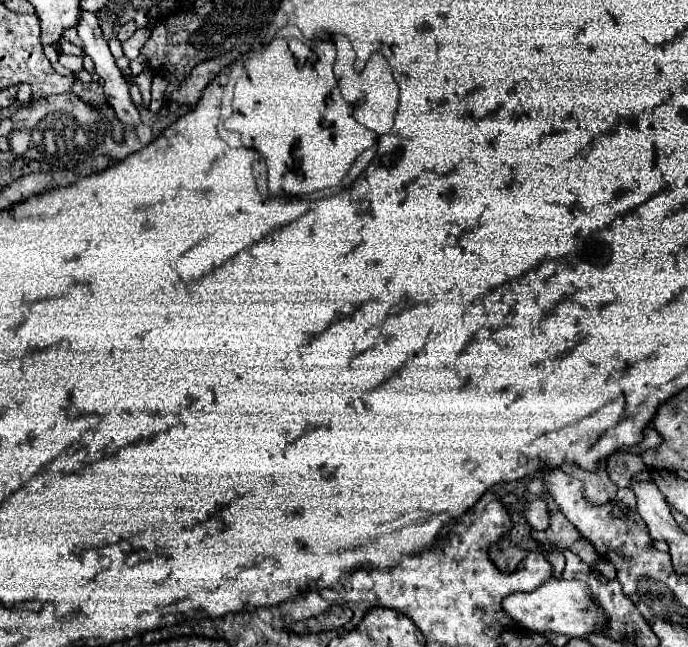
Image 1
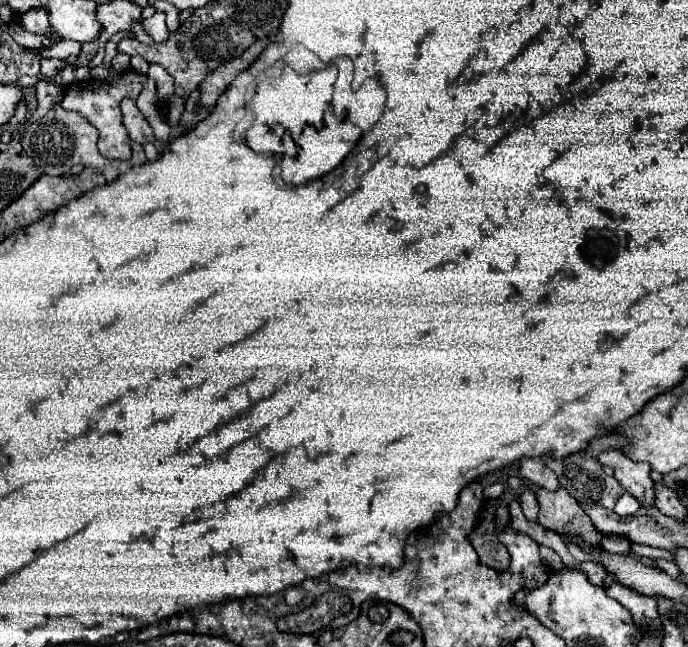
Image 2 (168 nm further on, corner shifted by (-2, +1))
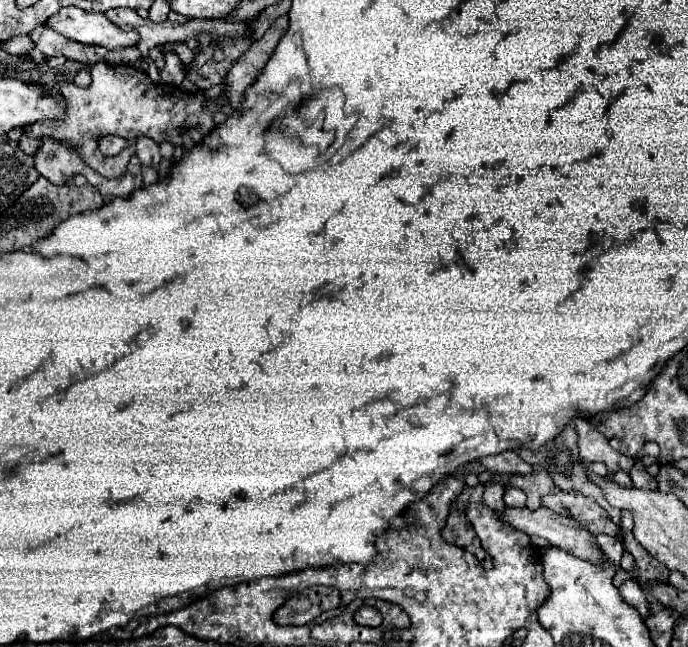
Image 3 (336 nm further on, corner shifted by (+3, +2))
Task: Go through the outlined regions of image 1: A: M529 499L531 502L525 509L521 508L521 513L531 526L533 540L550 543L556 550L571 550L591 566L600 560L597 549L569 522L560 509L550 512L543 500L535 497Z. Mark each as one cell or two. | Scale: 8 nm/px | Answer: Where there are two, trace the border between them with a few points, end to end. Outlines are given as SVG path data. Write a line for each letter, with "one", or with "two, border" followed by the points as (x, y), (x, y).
A: two, border (550, 512), (548, 515), (548, 526), (532, 531)

